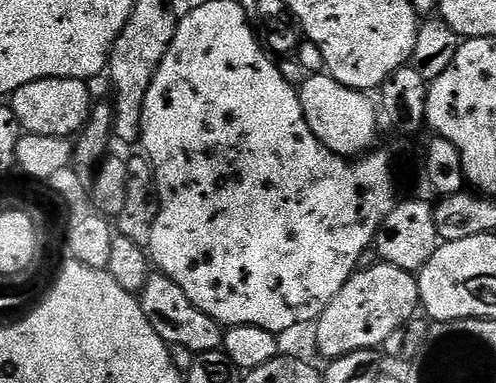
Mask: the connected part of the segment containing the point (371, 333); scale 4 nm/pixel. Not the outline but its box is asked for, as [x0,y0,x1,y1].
[313,264,420,359]

